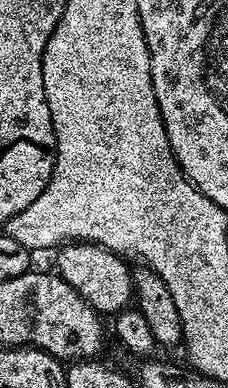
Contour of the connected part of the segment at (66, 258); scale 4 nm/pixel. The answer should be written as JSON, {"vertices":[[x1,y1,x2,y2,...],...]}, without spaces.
{"vertices":[[71,241,59,248,56,272,63,277,99,315,117,315,131,304,134,278,127,262,111,249,93,245,91,241]]}

